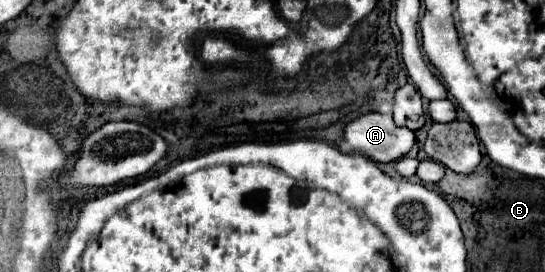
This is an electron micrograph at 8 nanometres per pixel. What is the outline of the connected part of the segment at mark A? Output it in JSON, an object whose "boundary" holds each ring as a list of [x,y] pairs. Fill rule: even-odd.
{"boundary":[[[369,112],[345,126],[343,138],[349,148],[375,162],[395,162],[415,144],[415,134],[393,122],[391,114]]]}

